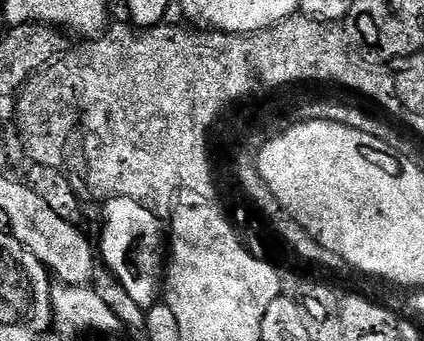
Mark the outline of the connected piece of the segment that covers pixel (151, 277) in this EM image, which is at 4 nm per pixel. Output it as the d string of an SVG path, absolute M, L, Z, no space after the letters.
M118 197L117 199L109 198L108 203L104 207L104 228L100 231L100 247L98 243L98 255L102 260L103 266L109 267L111 271L118 277L118 281L126 289L126 293L130 293L130 298L135 301L137 305L142 308L150 308L155 305L156 302L161 298L162 295L162 263L160 267L160 223L156 220L156 215L151 206L145 206L143 203L138 201L130 201L130 197Z

